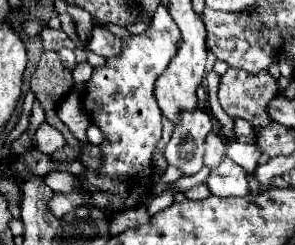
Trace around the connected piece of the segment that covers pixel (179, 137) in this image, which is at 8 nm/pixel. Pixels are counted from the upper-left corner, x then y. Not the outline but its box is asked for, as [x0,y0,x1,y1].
[166,108,212,174]

